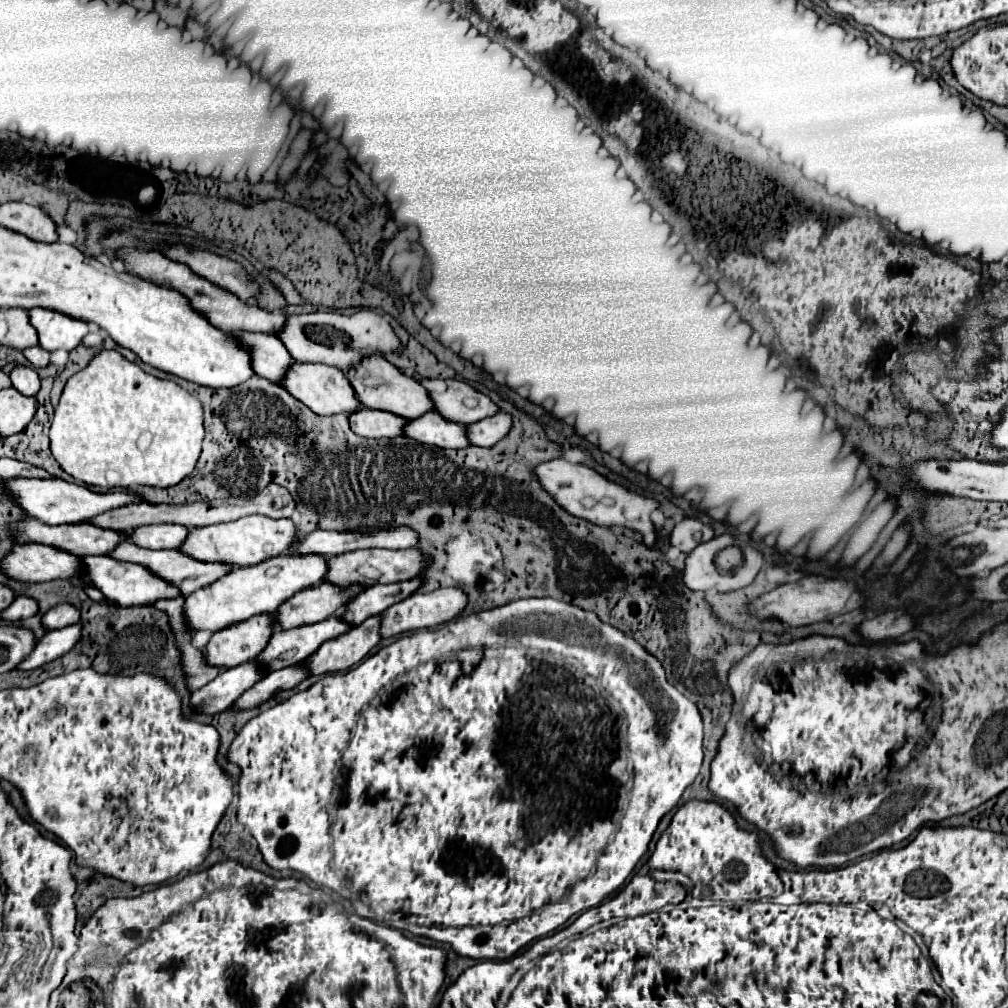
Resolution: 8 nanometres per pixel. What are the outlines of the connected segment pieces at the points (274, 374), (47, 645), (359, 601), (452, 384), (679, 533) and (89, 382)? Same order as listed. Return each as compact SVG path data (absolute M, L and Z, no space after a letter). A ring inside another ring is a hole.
M232 331L246 349L250 349L250 361L254 365L254 371L260 377L266 377L268 381L280 383L282 377L286 375L288 367L292 365L292 357L278 341L278 337L270 337L268 333L242 333L242 331Z
M76 623L76 625L64 627L64 629L56 629L56 631L46 633L36 643L34 653L30 653L30 657L26 657L26 661L22 661L22 665L18 665L18 669L22 669L22 671L38 669L38 667L42 667L42 665L58 659L60 655L68 653L78 643L80 631L82 631L82 625Z
M408 579L402 583L390 583L390 585L374 585L370 589L364 589L358 597L354 597L350 603L346 603L342 621L348 625L360 625L364 619L372 615L380 615L390 605L406 599L420 587L418 579Z
M446 379L446 385L448 389L442 393L430 393L430 401L434 401L434 411L442 413L446 421L470 425L498 413L498 407L466 381Z
M684 519L670 533L670 545L678 547L682 553L690 553L700 543L706 543L714 537L710 525L704 525L700 519Z
M100 351L86 369L68 379L50 427L50 451L58 465L84 485L100 489L134 485L174 487L192 473L200 457L202 439L202 403L174 381L144 373L116 351Z

